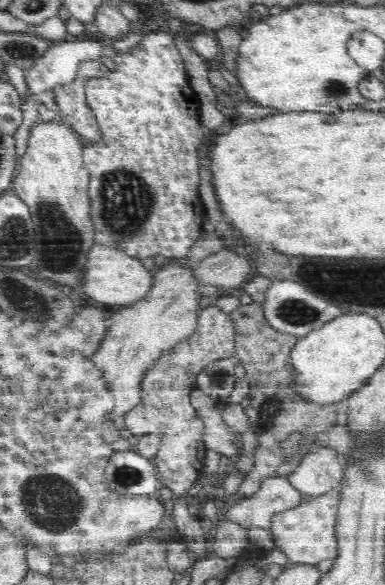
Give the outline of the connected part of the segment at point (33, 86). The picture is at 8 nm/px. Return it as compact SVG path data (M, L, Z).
M102 38L98 39L78 39L76 41L59 41L46 49L46 53L40 56L34 64L32 69L28 69L24 72L29 95L38 95L38 93L44 93L50 91L55 87L64 86L66 83L73 82L79 70L90 61L90 59L100 60L102 58L102 51L106 49L110 43Z

